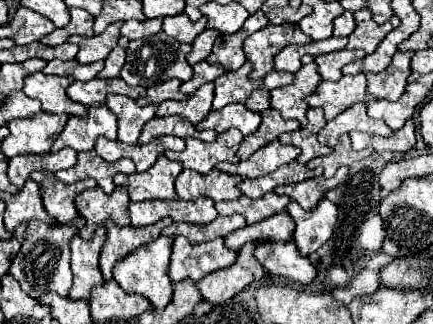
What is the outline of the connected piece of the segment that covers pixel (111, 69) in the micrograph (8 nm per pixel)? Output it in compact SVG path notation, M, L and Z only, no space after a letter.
M117 44L113 48L113 52L105 58L105 68L97 76L99 78L117 78L123 64L125 64L125 46Z

